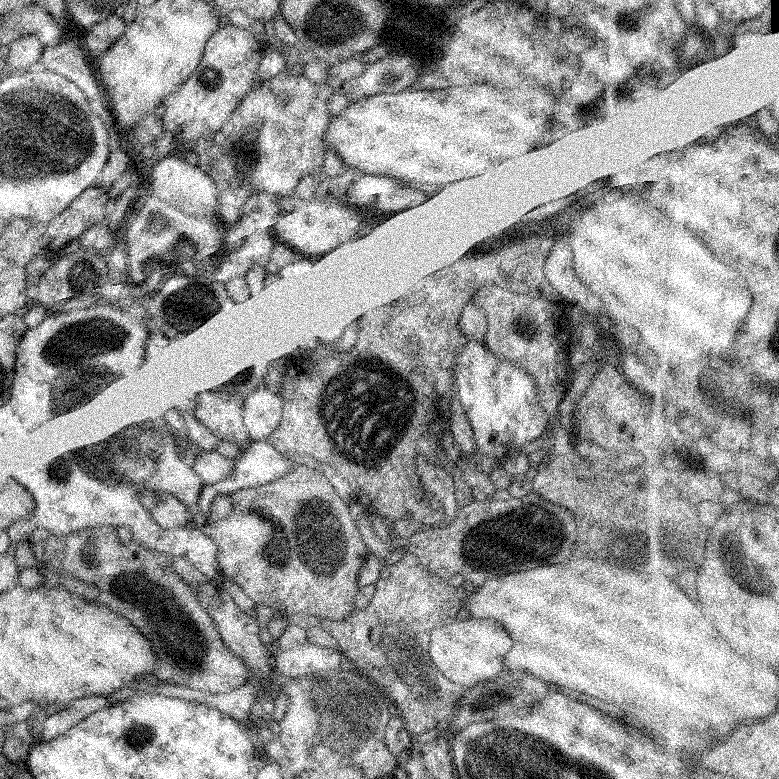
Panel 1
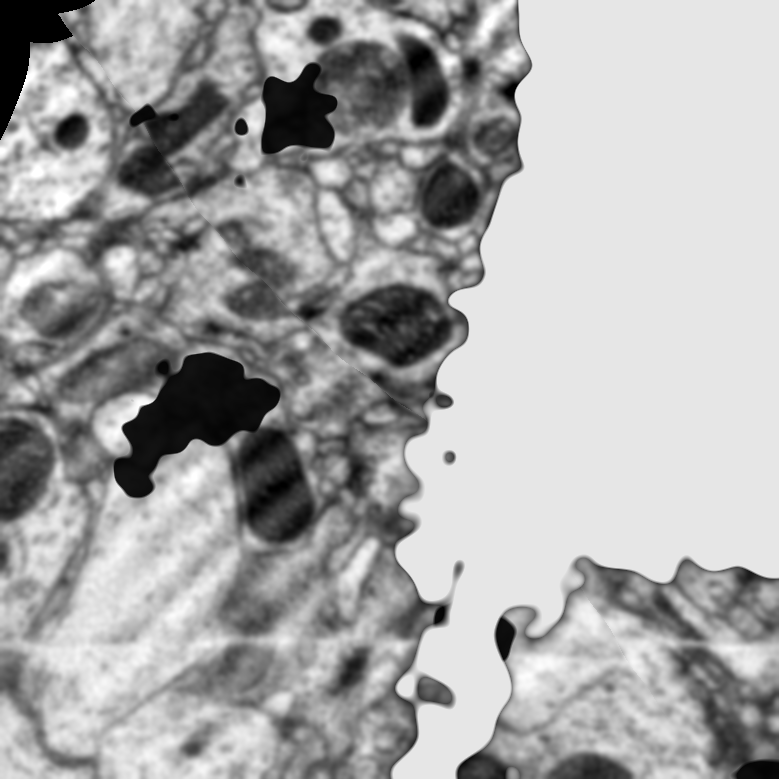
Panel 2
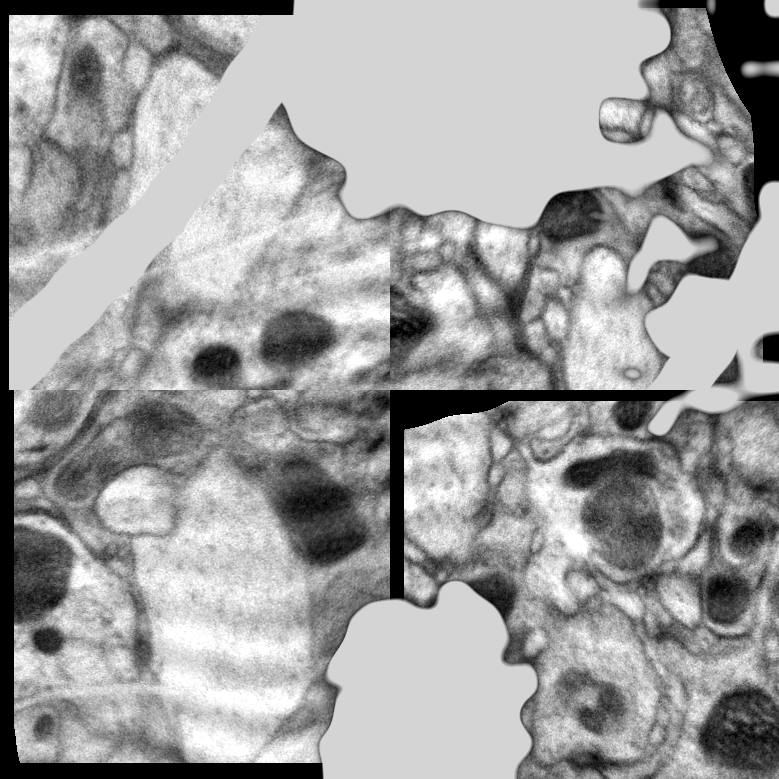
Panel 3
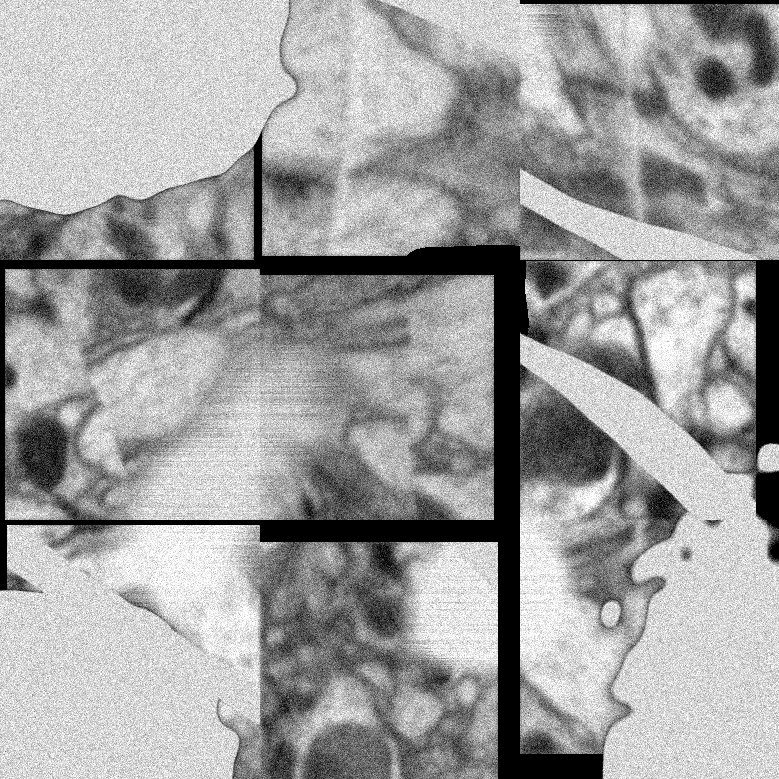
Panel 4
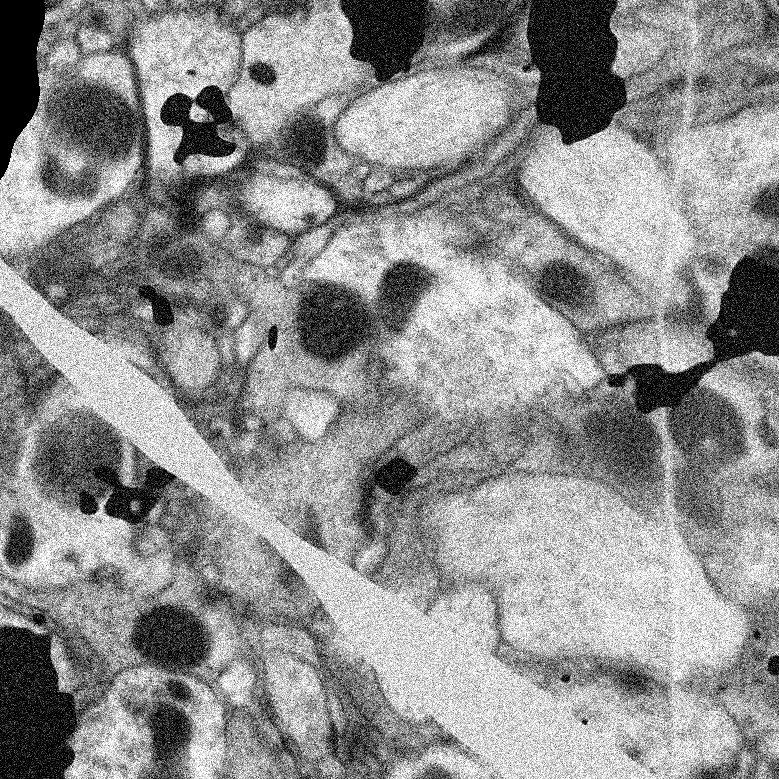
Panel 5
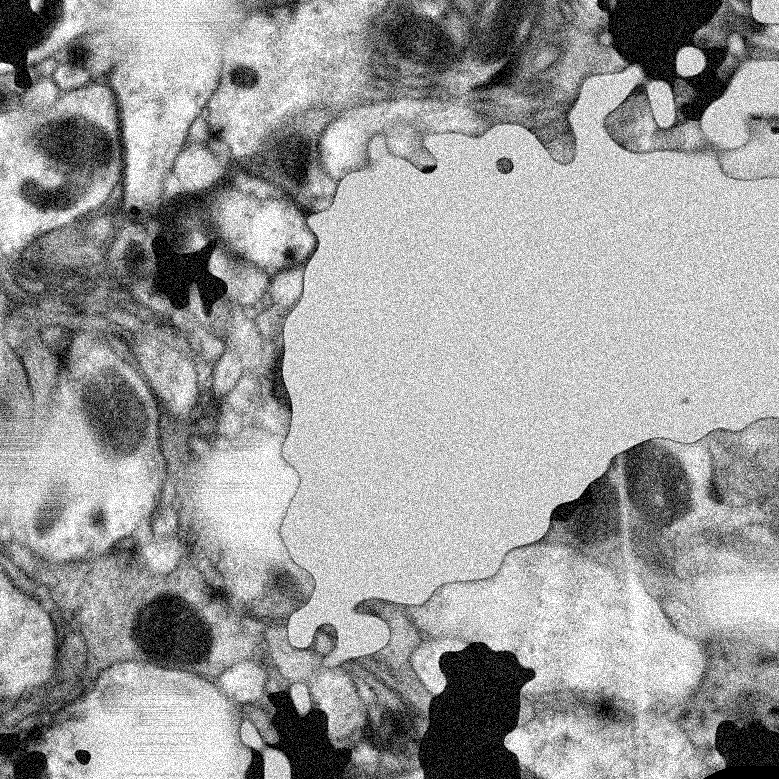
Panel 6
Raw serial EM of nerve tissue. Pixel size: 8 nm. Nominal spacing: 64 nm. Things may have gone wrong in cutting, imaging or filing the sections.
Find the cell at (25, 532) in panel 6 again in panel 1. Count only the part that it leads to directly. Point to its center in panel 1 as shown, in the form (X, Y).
(76, 402)

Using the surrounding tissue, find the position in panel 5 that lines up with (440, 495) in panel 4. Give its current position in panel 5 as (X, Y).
(454, 765)

